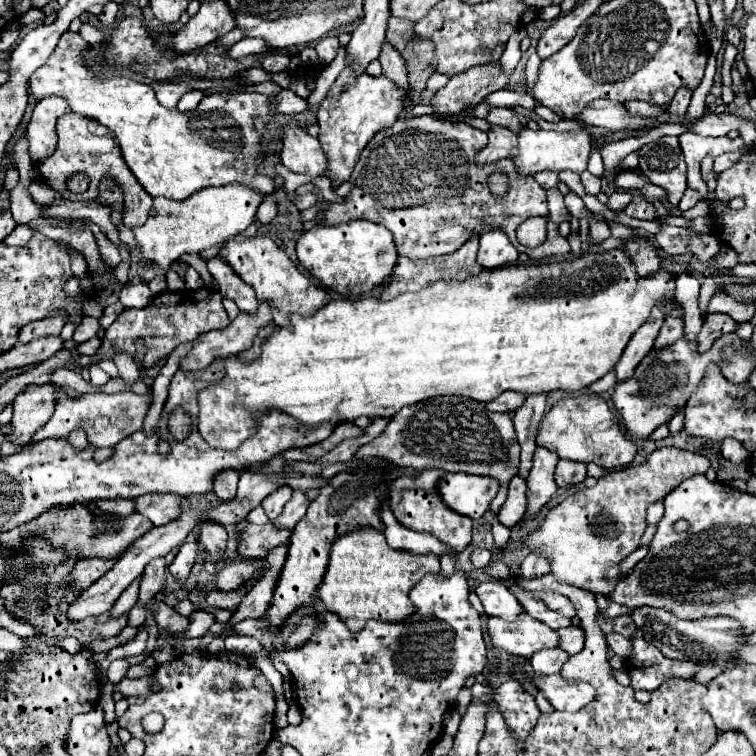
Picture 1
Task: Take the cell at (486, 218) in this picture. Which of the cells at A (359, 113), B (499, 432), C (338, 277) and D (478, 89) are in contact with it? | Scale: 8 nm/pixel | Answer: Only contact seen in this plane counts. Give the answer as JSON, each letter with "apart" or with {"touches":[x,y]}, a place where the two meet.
{"A":{"touches":[370,140]},"B":"apart","C":{"touches":[369,220]},"D":{"touches":[439,117]}}

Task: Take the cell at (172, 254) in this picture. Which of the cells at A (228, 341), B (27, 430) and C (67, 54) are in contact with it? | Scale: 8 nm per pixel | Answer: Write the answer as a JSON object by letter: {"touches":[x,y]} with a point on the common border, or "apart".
{"A":"apart","B":"apart","C":{"touches":[212,186]}}

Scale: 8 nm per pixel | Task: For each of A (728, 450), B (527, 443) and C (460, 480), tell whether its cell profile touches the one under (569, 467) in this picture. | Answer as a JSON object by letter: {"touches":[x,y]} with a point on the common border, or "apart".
{"A":"apart","B":"apart","C":"apart"}

